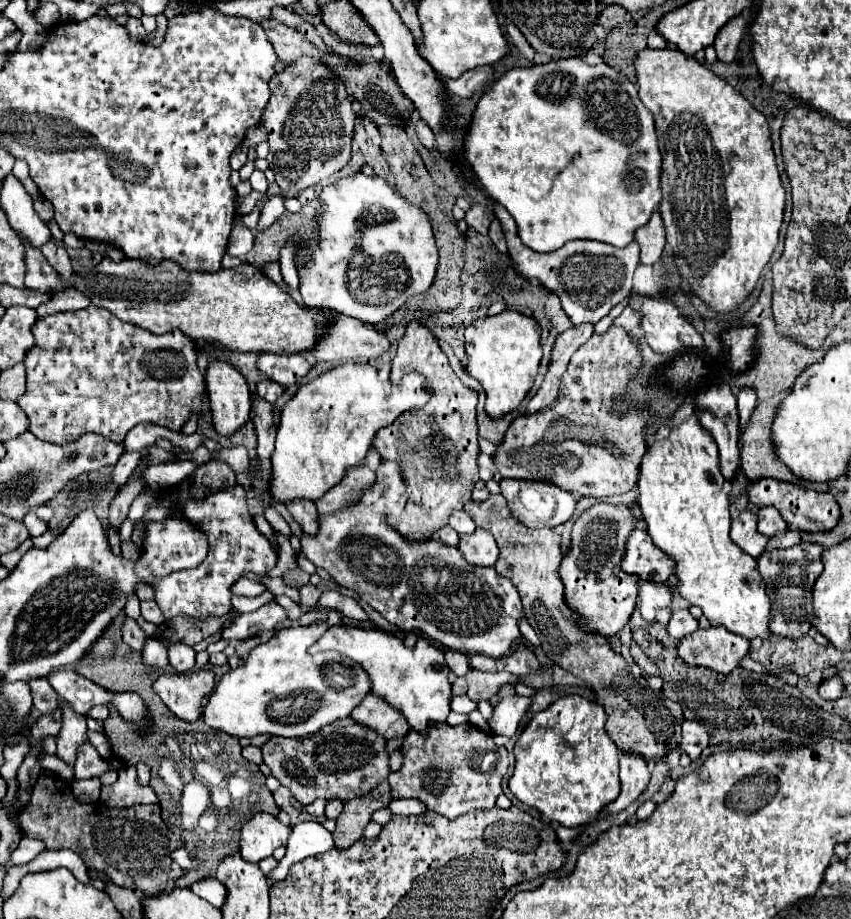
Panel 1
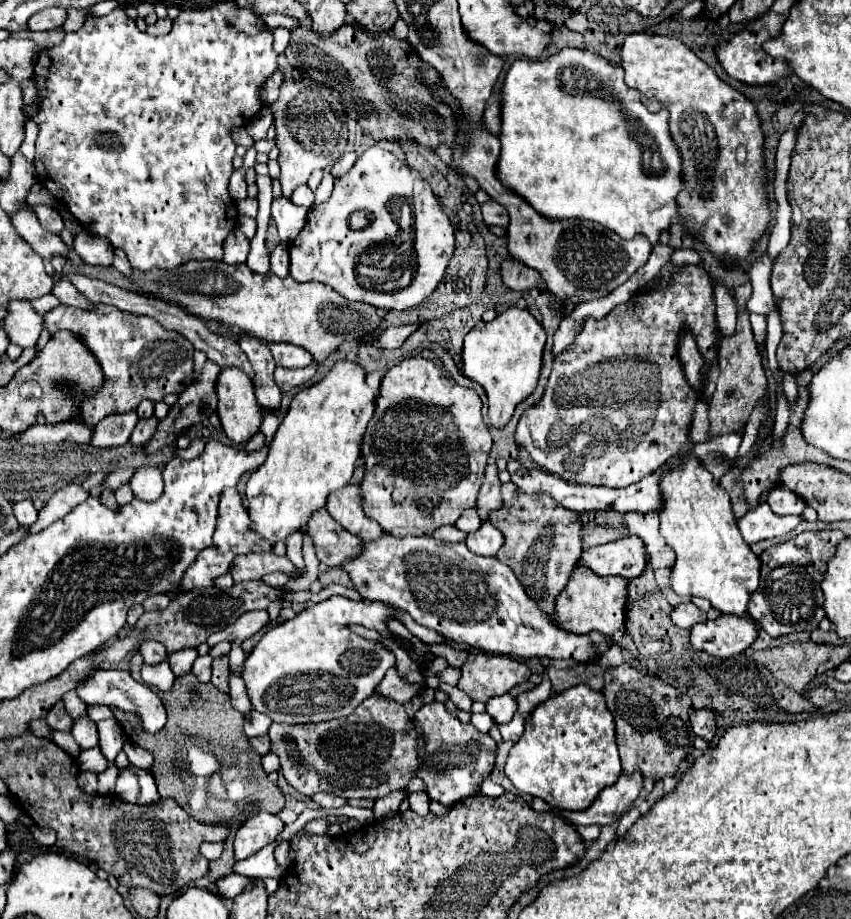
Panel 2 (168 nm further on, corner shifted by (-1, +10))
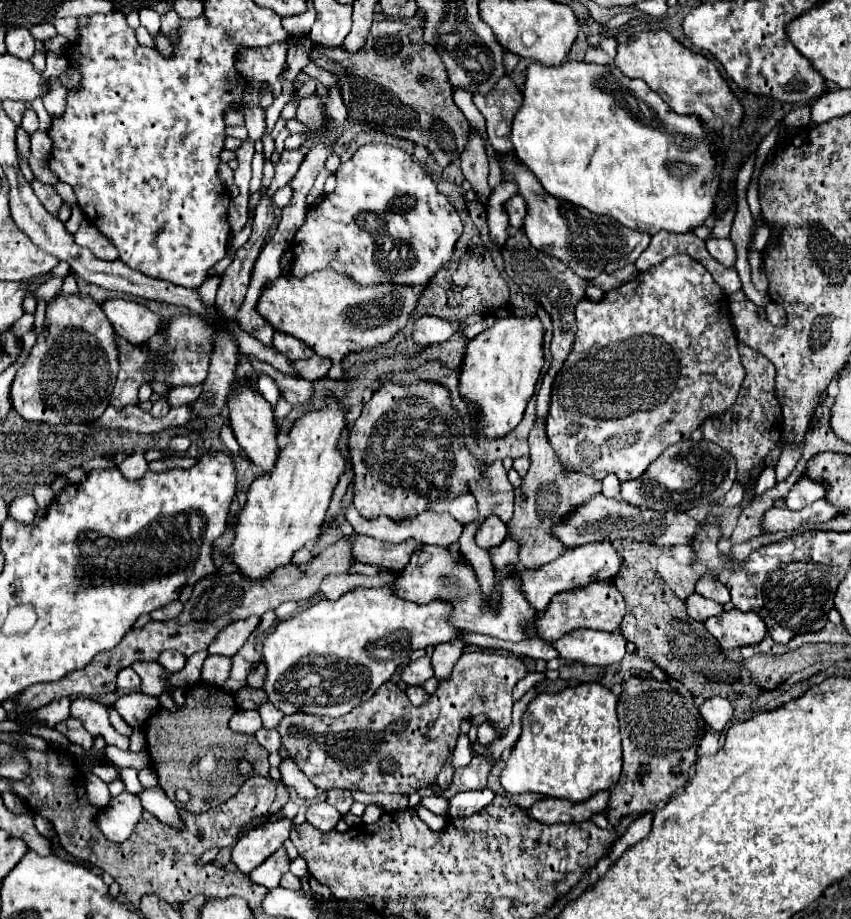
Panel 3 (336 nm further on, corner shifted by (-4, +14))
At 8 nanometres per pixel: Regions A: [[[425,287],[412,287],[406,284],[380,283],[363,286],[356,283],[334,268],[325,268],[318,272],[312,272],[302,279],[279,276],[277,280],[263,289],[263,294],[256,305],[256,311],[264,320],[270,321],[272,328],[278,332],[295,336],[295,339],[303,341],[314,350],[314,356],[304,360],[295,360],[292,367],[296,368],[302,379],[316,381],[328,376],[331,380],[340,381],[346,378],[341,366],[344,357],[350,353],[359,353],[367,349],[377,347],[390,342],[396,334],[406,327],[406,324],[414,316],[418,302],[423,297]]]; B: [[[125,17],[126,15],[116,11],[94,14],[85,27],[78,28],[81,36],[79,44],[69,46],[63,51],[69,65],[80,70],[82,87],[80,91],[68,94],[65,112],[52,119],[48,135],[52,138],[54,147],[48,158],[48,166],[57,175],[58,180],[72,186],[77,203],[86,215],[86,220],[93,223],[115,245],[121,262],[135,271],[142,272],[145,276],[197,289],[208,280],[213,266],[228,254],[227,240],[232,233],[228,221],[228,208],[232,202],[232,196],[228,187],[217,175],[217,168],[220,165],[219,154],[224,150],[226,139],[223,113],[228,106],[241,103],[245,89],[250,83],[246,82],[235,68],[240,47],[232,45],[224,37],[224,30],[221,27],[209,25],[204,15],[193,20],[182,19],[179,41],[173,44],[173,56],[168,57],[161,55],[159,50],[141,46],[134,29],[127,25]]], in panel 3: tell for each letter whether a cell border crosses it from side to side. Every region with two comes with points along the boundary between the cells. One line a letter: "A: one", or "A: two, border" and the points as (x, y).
A: two, border (315, 353), (331, 360), (330, 368), (327, 372), (328, 375)
B: one

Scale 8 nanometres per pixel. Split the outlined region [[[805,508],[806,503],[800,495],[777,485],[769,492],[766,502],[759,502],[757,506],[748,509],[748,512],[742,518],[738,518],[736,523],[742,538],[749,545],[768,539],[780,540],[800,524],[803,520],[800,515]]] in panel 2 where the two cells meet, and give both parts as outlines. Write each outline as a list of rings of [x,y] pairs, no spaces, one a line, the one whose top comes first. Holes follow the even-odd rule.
[[[779,485],[771,489],[766,502],[770,505],[772,512],[778,516],[793,515],[800,517],[806,508],[806,503],[800,498],[800,495]]]
[[[759,502],[757,506],[748,509],[742,518],[738,518],[736,523],[742,538],[752,545],[768,539],[780,540],[802,520],[799,516],[778,516],[767,502]]]

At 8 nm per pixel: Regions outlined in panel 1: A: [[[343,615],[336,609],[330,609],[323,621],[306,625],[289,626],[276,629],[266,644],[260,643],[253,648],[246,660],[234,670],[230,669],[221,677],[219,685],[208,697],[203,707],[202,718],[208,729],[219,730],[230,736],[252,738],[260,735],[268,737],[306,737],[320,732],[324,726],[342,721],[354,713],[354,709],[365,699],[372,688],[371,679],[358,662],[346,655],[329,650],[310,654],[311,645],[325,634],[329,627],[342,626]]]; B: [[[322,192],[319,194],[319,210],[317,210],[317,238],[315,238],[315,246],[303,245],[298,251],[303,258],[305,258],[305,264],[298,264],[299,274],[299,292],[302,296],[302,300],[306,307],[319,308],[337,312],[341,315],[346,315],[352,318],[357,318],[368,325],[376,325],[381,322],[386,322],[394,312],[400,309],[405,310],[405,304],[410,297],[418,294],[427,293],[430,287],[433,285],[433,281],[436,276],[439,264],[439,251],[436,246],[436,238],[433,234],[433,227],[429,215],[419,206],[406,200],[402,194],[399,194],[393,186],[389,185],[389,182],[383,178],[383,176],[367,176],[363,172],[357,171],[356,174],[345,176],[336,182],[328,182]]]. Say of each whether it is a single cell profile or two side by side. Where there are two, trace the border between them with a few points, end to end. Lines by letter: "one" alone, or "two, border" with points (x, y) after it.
A: one
B: one

